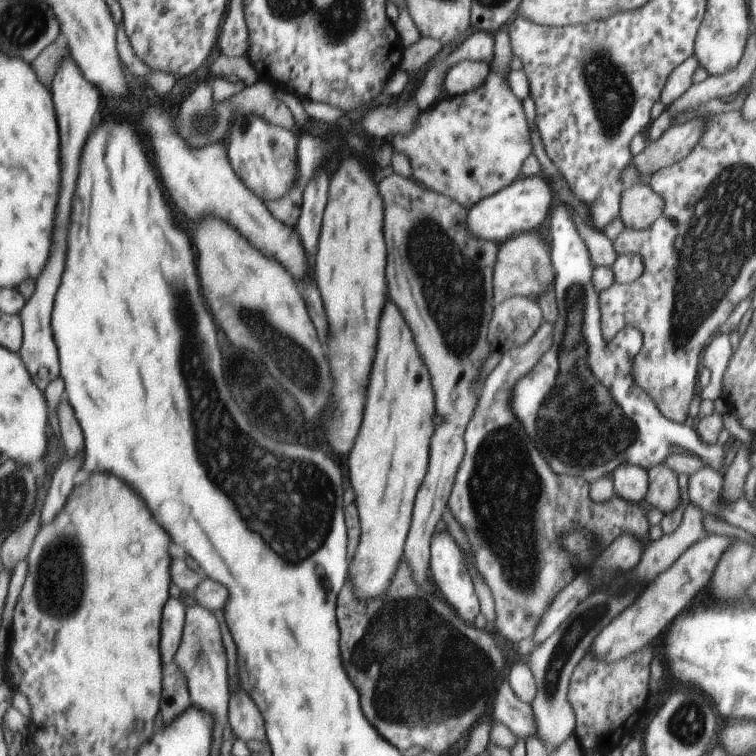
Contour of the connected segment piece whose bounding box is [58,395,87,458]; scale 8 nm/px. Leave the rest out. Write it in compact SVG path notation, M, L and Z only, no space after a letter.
M64 396L60 409L60 424L62 424L62 436L65 443L65 450L67 451L69 458L76 458L80 456L82 452L86 450L86 436L84 436L84 430L80 426L80 420L76 418L76 412L74 412L74 406L70 404L70 400Z

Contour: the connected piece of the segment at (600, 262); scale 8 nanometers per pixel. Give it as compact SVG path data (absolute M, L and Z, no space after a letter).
M569 203L565 204L572 210L576 228L578 228L582 240L586 243L586 248L590 252L590 260L592 260L593 266L611 267L618 256L616 250L614 250L613 242L604 233L594 232L592 227L586 224Z

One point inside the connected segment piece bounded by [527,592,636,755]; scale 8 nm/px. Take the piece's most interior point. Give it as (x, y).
(552, 662)

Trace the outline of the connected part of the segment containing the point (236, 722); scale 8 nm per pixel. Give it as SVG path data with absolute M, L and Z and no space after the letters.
M240 690L238 694L230 692L228 700L228 722L236 738L244 741L264 740L264 720L250 696Z

